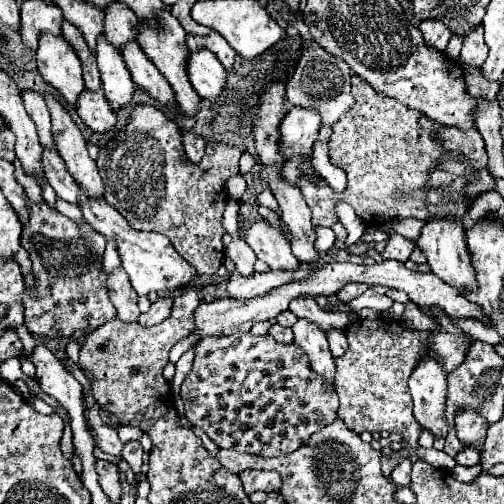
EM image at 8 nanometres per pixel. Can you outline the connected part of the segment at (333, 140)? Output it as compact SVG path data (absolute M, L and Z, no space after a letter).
M352 77L352 95L356 103L338 123L334 123L334 133L330 137L330 163L340 167L346 173L346 189L336 193L326 183L314 183L310 177L298 183L310 211L312 211L312 225L332 227L338 221L336 203L344 201L352 205L356 215L366 221L366 225L380 225L396 217L416 217L426 221L430 217L458 217L462 219L470 201L480 195L482 191L494 189L494 179L488 173L488 157L482 143L482 137L476 127L470 131L462 131L458 127L440 125L420 111L414 111L392 97L376 93L362 77Z

